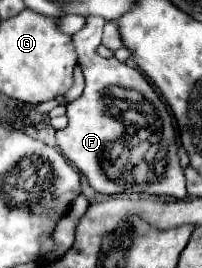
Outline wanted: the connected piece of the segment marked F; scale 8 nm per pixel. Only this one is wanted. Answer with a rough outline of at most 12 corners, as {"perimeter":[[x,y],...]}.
{"perimeter":[[73,35],[85,91],[57,147],[103,195],[185,199],[171,115]]}

